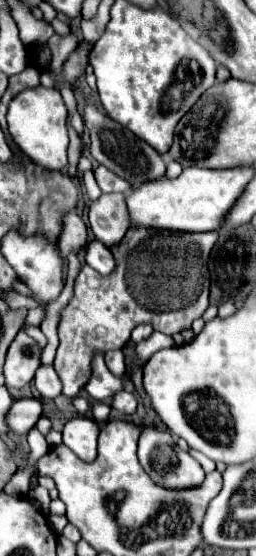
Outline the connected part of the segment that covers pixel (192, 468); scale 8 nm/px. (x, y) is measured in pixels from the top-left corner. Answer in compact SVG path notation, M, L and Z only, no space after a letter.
M145 428L141 432L141 438L139 438L139 452L137 454L139 454L139 462L141 462L143 470L161 488L167 488L167 490L199 488L205 480L205 472L199 466L199 462L189 452L183 452L177 446L175 436L171 432L159 432L155 428Z

